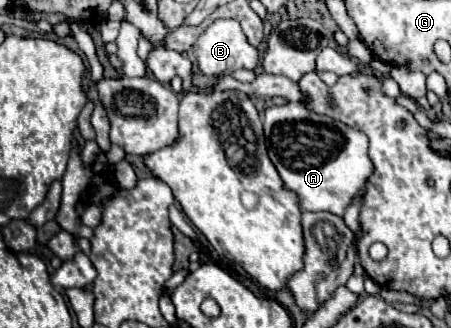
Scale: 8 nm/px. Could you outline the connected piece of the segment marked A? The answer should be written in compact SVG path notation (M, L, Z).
M286 103L282 107L268 107L264 113L264 133L268 155L276 165L286 189L294 189L300 195L302 211L330 211L344 215L350 201L366 187L366 181L374 173L374 165L368 157L368 137L342 121L328 115L318 115L310 111L304 103Z

